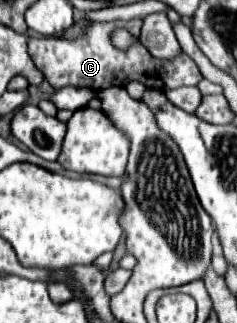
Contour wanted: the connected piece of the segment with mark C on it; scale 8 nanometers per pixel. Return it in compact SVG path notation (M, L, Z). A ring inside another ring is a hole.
M114 20L114 22L92 22L82 38L78 40L62 40L62 38L42 38L42 36L30 36L28 38L28 54L34 60L36 68L44 74L44 78L50 82L52 88L64 88L64 86L78 86L78 88L90 88L90 90L104 90L110 86L126 86L128 82L140 82L146 88L158 88L158 90L172 90L180 86L196 86L202 80L202 74L196 66L196 62L180 52L176 58L160 60L154 58L146 48L140 44L134 44L128 50L118 50L110 42L110 32L114 28L128 28L134 36L140 34L142 20Z

